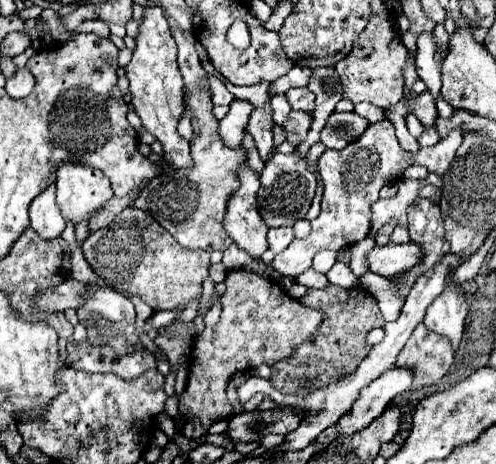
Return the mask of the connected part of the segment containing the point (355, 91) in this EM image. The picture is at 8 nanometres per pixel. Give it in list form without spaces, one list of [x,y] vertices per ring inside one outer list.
[[[386,10],[384,14],[372,14],[366,28],[354,42],[350,56],[344,56],[336,64],[336,72],[344,84],[344,98],[358,102],[372,102],[376,106],[388,108],[402,100],[404,96],[404,66],[408,62],[408,48],[402,44],[394,12]]]

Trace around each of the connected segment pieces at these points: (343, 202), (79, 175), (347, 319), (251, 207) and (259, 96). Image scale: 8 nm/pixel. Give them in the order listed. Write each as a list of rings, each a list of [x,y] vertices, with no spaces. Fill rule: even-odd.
[[[382,120],[372,124],[358,140],[350,142],[346,148],[326,150],[318,158],[318,172],[324,182],[322,212],[316,220],[310,222],[312,232],[304,240],[294,240],[286,250],[274,256],[272,268],[284,276],[294,278],[310,268],[310,262],[318,250],[326,248],[326,250],[338,252],[340,248],[346,248],[366,238],[370,230],[372,204],[378,200],[380,188],[402,178],[402,170],[408,168],[410,164],[422,164],[428,168],[428,172],[444,176],[460,142],[462,142],[462,126],[456,126],[438,144],[430,148],[420,148],[416,154],[410,154],[400,148],[392,122]]]
[[[72,162],[58,168],[56,188],[56,204],[72,224],[94,214],[114,196],[108,178],[98,168]]]
[[[330,284],[326,290],[308,290],[308,294],[300,298],[300,302],[308,304],[310,308],[322,310],[326,314],[326,320],[318,328],[318,334],[314,340],[302,344],[290,358],[272,366],[270,382],[282,394],[298,392],[298,388],[302,388],[302,382],[308,378],[314,380],[318,388],[322,388],[334,380],[340,380],[342,376],[348,376],[350,372],[354,372],[358,362],[362,362],[370,351],[364,344],[364,336],[372,328],[384,326],[384,318],[376,306],[376,300],[360,286],[344,290],[340,286]],[[340,292],[352,292],[352,294],[346,300],[340,300]]]
[[[248,162],[238,168],[238,182],[238,192],[234,192],[234,196],[230,196],[226,202],[226,216],[222,224],[242,250],[246,250],[252,258],[260,258],[260,254],[268,248],[268,228],[262,222],[256,206],[256,192],[260,188],[258,174],[250,168]]]
[[[226,82],[226,88],[232,92],[235,98],[248,100],[254,108],[262,108],[268,102],[268,86],[270,82],[260,82],[256,86],[236,86]]]

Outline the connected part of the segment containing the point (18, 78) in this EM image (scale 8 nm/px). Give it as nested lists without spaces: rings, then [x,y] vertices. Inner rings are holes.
[[[18,68],[12,78],[6,80],[6,94],[10,98],[24,98],[34,88],[34,76],[30,76],[28,68]]]

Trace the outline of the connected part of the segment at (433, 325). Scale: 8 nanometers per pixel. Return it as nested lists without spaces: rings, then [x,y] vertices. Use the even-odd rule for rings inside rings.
[[[450,272],[442,296],[438,296],[426,310],[424,324],[432,332],[446,336],[452,342],[452,346],[458,348],[464,332],[466,314],[468,314],[468,306],[464,300],[464,290],[454,282],[454,276]]]

